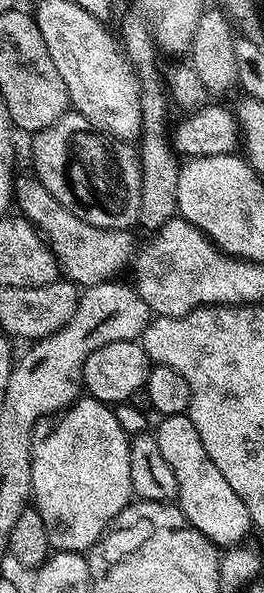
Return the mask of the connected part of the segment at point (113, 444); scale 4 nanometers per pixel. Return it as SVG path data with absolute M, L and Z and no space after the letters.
M81 396L59 415L49 416L32 429L32 502L48 533L53 551L87 552L133 501L130 484L130 436L118 424L115 409L97 398Z

